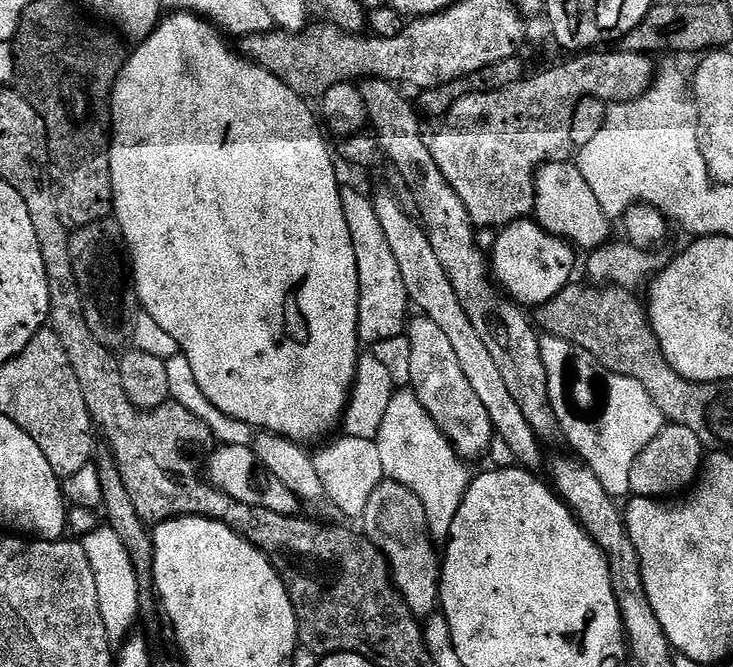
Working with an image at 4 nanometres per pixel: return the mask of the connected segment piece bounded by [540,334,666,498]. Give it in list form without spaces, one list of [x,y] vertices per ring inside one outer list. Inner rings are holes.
[[[541,335],[540,357],[546,368],[550,406],[560,423],[563,439],[568,439],[569,446],[573,448],[571,451],[583,460],[590,470],[594,470],[598,482],[602,482],[602,490],[606,490],[614,498],[627,497],[630,466],[634,466],[634,458],[638,458],[638,454],[642,454],[642,450],[646,450],[646,446],[654,442],[654,438],[666,427],[662,412],[650,400],[646,390],[642,390],[642,382],[634,382],[634,378],[626,378],[622,374],[606,370],[593,356],[586,354],[586,350],[562,338]]]

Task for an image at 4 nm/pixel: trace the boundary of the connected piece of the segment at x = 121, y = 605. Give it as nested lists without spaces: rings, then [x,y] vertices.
[[[97,526],[82,538],[81,544],[86,550],[87,560],[94,572],[95,586],[98,593],[98,610],[106,626],[109,641],[123,642],[128,639],[136,624],[140,611],[140,587],[137,585],[136,571],[130,562],[129,552],[114,533],[112,528]]]

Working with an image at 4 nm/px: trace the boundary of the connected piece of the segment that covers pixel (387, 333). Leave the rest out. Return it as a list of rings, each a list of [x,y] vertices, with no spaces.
[[[341,187],[342,210],[346,214],[346,226],[350,226],[350,242],[354,242],[354,258],[358,262],[358,330],[356,335],[361,345],[373,346],[388,338],[405,335],[410,319],[410,301],[406,294],[406,284],[402,282],[398,262],[386,242],[386,234],[374,214],[373,197],[363,196],[356,188]]]

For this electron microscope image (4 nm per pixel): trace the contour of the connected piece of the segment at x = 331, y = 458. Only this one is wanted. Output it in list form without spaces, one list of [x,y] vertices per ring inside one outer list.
[[[341,435],[341,440],[333,444],[325,443],[320,453],[312,456],[314,470],[318,470],[318,478],[322,481],[322,490],[327,503],[332,503],[344,516],[358,518],[370,500],[370,494],[385,480],[382,462],[378,458],[378,446],[375,439],[350,437]]]

